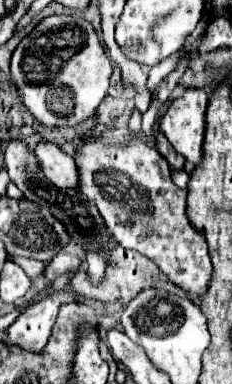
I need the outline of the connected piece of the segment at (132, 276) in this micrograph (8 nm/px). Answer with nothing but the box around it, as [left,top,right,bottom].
[70,245,186,303]

